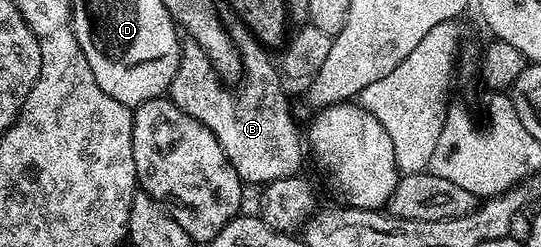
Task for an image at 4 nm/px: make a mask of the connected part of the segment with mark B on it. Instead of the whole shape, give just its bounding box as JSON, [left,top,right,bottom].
[167,17,306,184]

